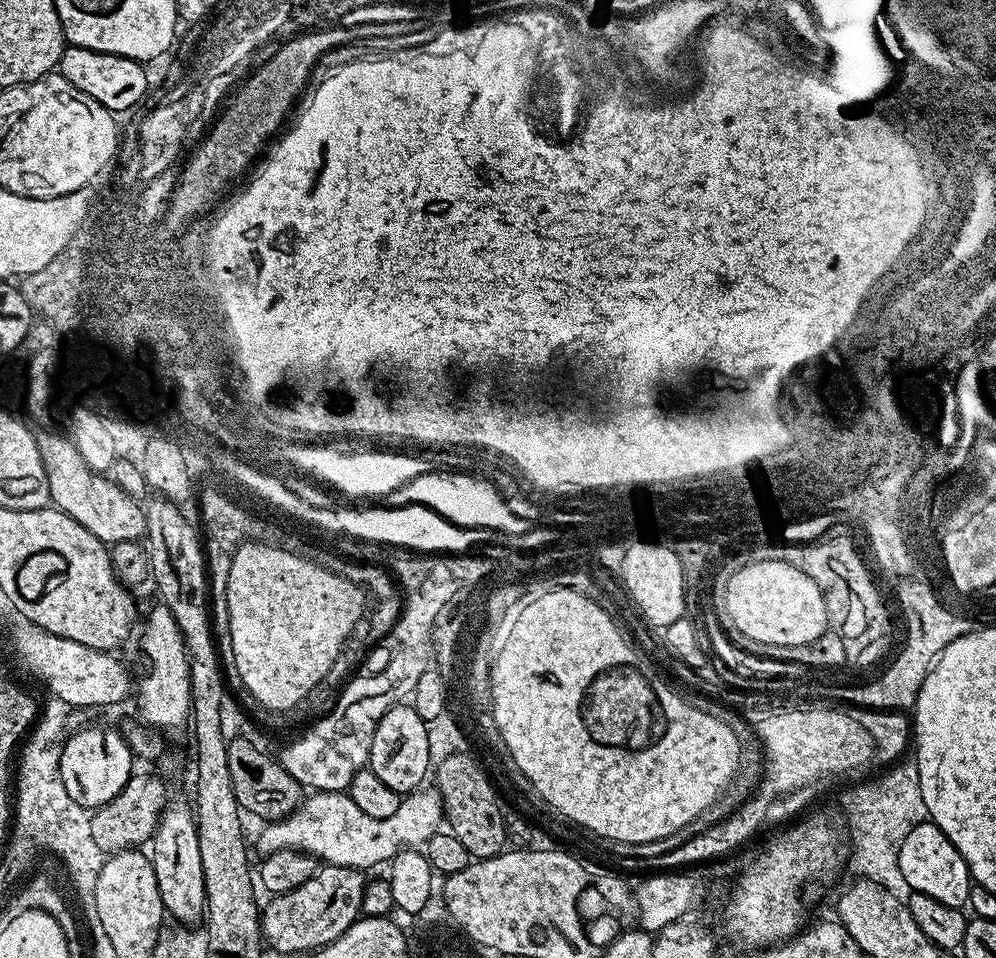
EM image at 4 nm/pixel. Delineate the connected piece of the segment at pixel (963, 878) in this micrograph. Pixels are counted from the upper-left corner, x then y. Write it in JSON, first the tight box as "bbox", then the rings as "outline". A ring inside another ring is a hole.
{"bbox":[897,822,974,909],"outline":[[[925,822],[911,830],[902,842],[897,864],[901,867],[902,878],[910,882],[914,892],[930,894],[930,898],[938,898],[938,902],[946,902],[946,906],[959,909],[968,904],[968,893],[974,884],[968,875],[966,862],[936,824]]]}

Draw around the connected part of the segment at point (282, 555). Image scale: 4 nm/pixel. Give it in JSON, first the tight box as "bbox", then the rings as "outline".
{"bbox":[228,542,366,714],"outline":[[[249,542],[242,544],[240,549],[234,554],[234,562],[230,566],[230,582],[228,583],[228,609],[230,610],[230,638],[234,642],[234,662],[238,662],[238,674],[244,683],[244,692],[252,695],[258,703],[264,708],[269,708],[273,714],[287,712],[289,708],[293,708],[298,702],[302,702],[302,698],[306,698],[310,694],[310,690],[314,686],[318,686],[318,682],[322,682],[322,678],[326,678],[326,674],[334,667],[337,667],[340,651],[344,648],[344,643],[348,640],[348,635],[361,624],[366,616],[366,606],[364,610],[364,600],[366,601],[366,593],[363,588],[358,587],[354,582],[350,582],[346,578],[342,578],[338,574],[334,574],[328,568],[323,568],[321,564],[317,564],[315,560],[309,560],[307,556],[302,556],[298,552],[289,552],[287,547],[280,546],[272,542]]]}

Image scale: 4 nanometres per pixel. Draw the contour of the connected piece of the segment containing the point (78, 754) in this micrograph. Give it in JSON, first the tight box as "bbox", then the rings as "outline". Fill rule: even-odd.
{"bbox":[60,728,134,810],"outline":[[[84,728],[67,737],[60,755],[60,777],[66,786],[66,794],[85,810],[101,808],[133,775],[134,755],[119,731],[99,732],[96,728]]]}

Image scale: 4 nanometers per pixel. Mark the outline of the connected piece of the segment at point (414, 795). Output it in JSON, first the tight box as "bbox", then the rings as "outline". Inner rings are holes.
{"bbox":[256,790,444,870],"outline":[[[417,790],[405,795],[398,810],[386,819],[364,814],[343,792],[315,791],[301,801],[288,816],[267,823],[258,836],[256,848],[262,856],[292,848],[306,852],[327,864],[369,870],[380,862],[389,863],[405,848],[420,848],[441,829],[444,822],[443,797],[437,792]]]}

